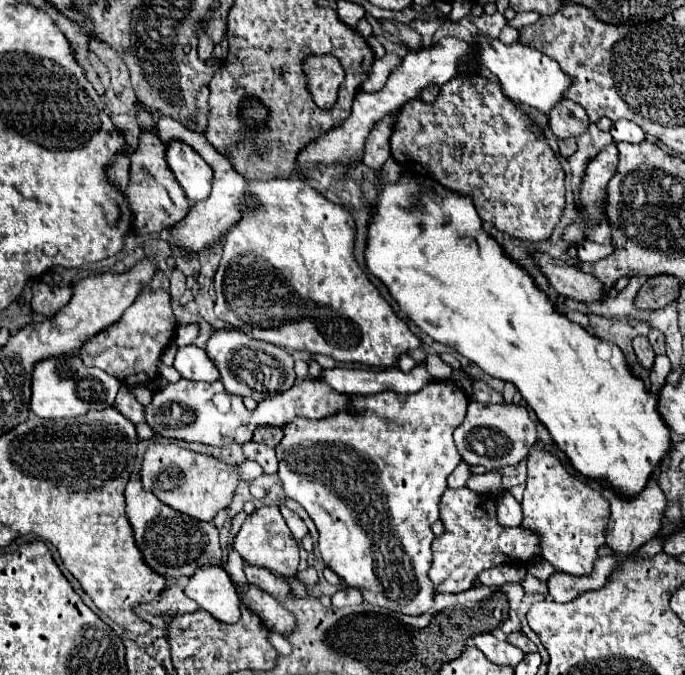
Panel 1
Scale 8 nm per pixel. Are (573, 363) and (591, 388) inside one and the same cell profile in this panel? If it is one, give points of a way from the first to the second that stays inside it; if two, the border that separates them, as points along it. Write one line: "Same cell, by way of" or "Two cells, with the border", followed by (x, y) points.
Same cell, by way of (583, 376)

